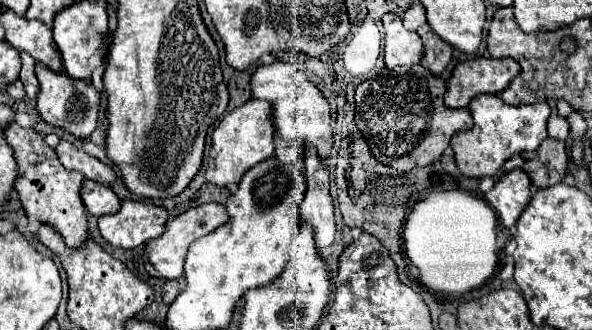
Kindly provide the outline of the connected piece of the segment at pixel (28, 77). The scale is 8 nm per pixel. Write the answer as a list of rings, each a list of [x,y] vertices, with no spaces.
[[[23,51],[23,53],[21,53],[21,61],[23,61],[23,67],[21,67],[19,79],[21,79],[23,85],[25,85],[27,97],[35,99],[35,97],[37,97],[37,91],[39,91],[37,77],[35,77],[35,59],[31,59],[31,55]]]

